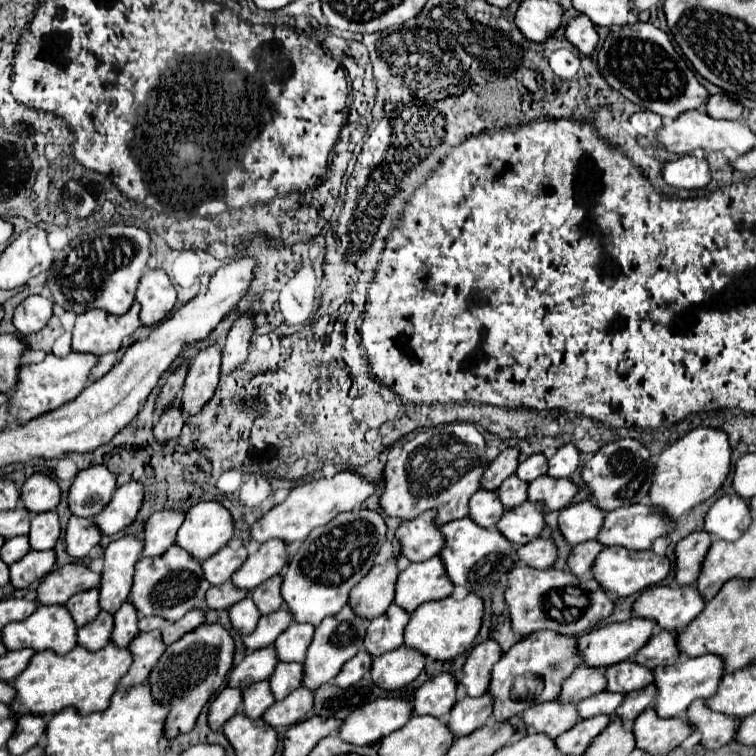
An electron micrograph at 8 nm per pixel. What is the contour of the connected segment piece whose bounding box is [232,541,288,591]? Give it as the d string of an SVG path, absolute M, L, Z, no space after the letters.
M266 541L254 555L248 555L244 565L232 575L232 583L236 589L252 591L266 579L278 575L286 563L286 545L282 541Z

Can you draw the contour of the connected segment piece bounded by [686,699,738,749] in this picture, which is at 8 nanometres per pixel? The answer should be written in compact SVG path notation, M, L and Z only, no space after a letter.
M696 699L688 707L686 719L694 731L700 731L700 745L704 749L720 749L728 745L738 725L738 721L732 721L732 717L720 717L720 713L704 709L704 699Z

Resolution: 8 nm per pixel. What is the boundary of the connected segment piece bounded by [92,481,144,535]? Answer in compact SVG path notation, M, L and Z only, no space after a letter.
M130 481L114 491L106 509L100 511L96 517L92 517L92 521L102 535L114 535L134 521L142 505L142 499L144 499L142 485L136 481Z

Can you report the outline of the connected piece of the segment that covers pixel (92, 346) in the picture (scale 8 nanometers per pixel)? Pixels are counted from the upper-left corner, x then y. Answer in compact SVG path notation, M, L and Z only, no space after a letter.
M134 303L128 313L116 317L112 313L92 309L78 315L74 325L72 349L80 353L104 355L110 351L118 351L122 339L132 335L140 327L140 305Z

